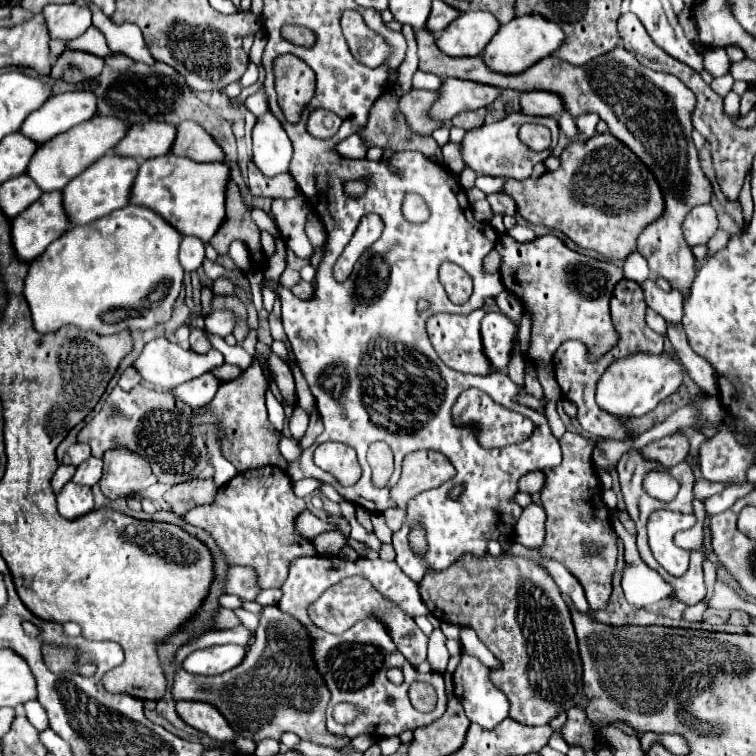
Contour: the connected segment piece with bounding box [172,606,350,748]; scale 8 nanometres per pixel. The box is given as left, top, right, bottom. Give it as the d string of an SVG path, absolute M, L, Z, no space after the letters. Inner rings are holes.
M264 606L258 618L260 624L256 628L256 640L248 648L240 666L216 676L196 676L178 670L172 684L174 700L198 700L212 704L242 738L250 738L256 744L264 738L280 740L284 732L294 732L302 740L320 746L348 746L348 738L332 736L326 730L324 712L330 702L330 692L314 668L308 652L310 640L302 624L280 612L276 606Z

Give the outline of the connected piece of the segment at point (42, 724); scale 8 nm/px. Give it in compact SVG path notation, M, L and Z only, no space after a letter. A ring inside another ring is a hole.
M26 702L26 704L24 704L24 710L26 710L26 716L30 718L30 722L36 726L36 730L48 728L46 710L44 710L38 702Z

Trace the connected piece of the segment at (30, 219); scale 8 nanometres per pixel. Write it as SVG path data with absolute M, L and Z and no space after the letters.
M48 192L42 194L34 204L30 204L26 210L22 210L16 218L10 220L12 224L12 248L18 260L22 262L30 262L32 258L36 258L38 254L42 254L46 250L46 246L56 240L60 234L64 234L70 228L68 216L62 210L62 194L60 192Z

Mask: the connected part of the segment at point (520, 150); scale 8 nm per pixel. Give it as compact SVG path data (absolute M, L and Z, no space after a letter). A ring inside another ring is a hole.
M514 112L514 114L508 114L506 118L502 118L498 122L484 124L480 128L470 130L464 136L464 140L460 142L460 152L462 152L464 164L468 168L472 168L474 172L482 172L486 176L504 176L504 178L514 178L514 180L526 180L526 178L530 178L534 164L538 164L540 160L546 160L550 156L550 152L556 146L556 142L558 142L558 124L556 124L554 118L536 118L536 116L528 116L524 112ZM526 122L540 122L546 128L550 128L550 132L552 132L550 150L532 152L518 140L518 128L520 128L520 124L526 124ZM470 138L474 140L474 144L478 148L466 148L466 140L470 140Z

